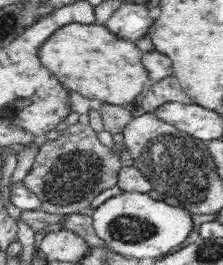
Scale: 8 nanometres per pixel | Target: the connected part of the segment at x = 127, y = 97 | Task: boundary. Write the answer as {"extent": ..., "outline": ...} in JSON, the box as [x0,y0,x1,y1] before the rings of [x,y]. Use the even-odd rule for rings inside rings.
{"extent":[39,23,150,105],"outline":[[[72,23],[56,30],[39,50],[39,58],[66,89],[109,105],[132,102],[150,84],[142,62],[143,52],[134,42],[114,36],[104,25]]]}

